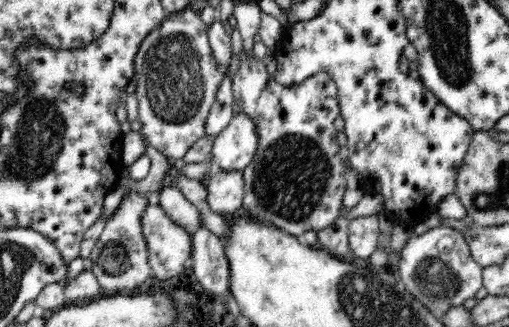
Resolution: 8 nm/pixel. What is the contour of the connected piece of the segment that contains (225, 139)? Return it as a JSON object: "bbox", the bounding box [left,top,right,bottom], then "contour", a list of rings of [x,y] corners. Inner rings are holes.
{"bbox":[212,113,259,171],"contour":[[[235,113],[229,124],[213,138],[212,159],[216,169],[243,171],[257,153],[259,137],[254,120],[245,113]]]}

